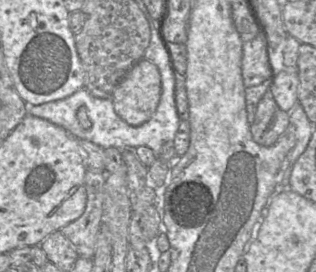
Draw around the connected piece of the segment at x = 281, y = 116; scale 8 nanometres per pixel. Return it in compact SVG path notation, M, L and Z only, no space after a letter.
M269 88L257 105L254 122L250 125L253 140L261 146L272 146L289 126L289 114L279 108Z

